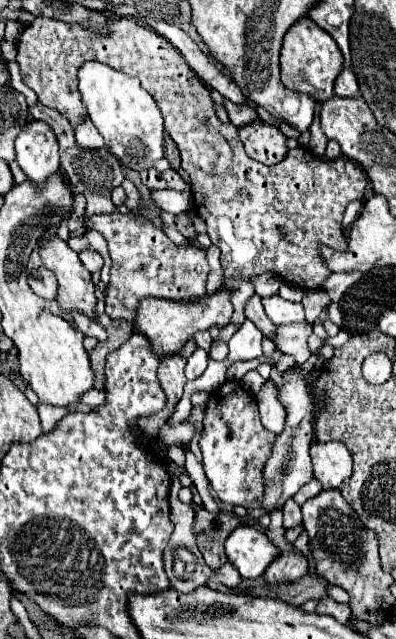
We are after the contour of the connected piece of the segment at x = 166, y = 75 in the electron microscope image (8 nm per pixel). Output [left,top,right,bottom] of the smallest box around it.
[17,17,367,325]

